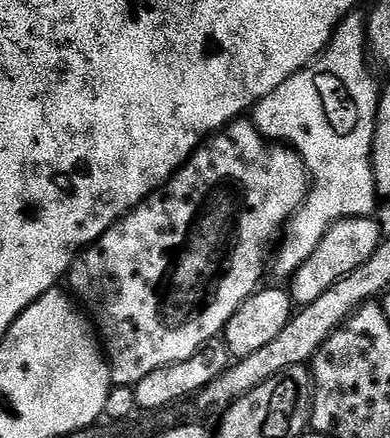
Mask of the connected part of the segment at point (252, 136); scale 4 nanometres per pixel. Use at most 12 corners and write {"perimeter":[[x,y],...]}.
{"perimeter":[[248,118],[69,266],[110,384],[262,286],[309,171]]}

